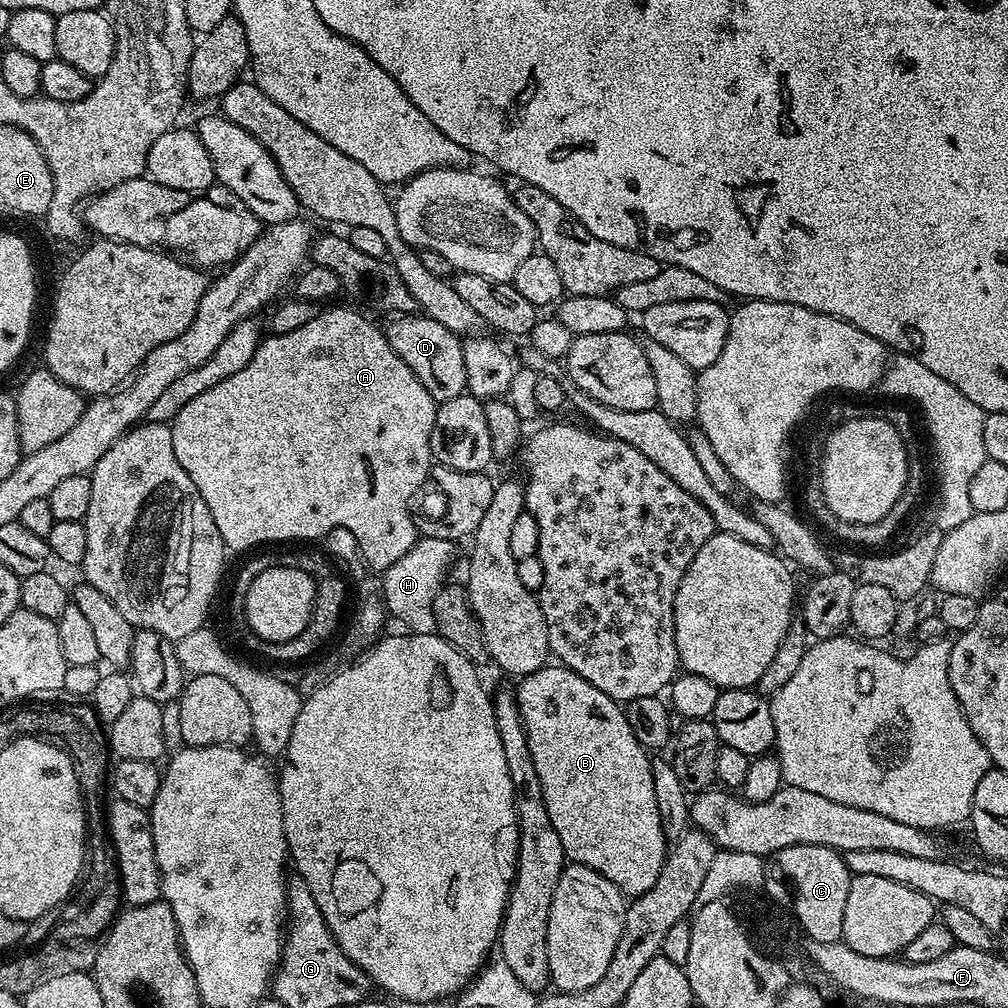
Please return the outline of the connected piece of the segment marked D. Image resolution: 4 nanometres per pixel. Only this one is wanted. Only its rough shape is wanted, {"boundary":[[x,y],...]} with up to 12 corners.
{"boundary":[[424,314],[400,324],[398,356],[437,404],[465,393],[461,337]]}

